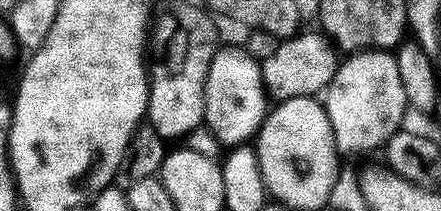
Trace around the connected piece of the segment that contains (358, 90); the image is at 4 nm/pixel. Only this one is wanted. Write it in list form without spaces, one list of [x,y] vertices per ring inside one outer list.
[[[365,50],[351,53],[339,61],[332,81],[322,96],[322,103],[328,112],[330,126],[334,130],[337,149],[341,153],[372,152],[379,149],[395,132],[401,131],[404,112],[409,111],[406,90],[402,90],[402,78],[398,74],[398,62],[388,50]]]

